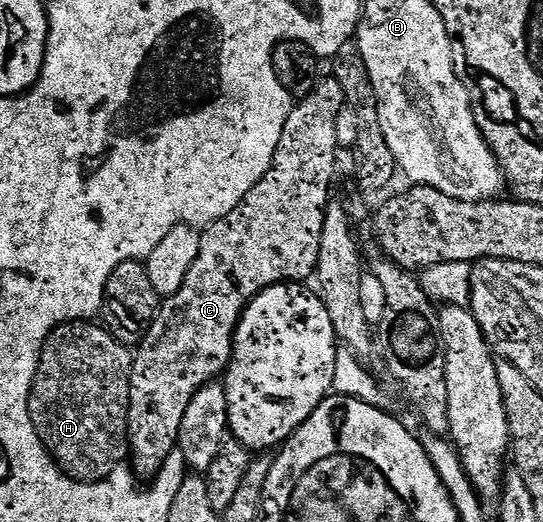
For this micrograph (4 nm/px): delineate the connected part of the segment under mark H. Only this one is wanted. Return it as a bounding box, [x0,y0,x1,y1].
[29,321,134,483]

